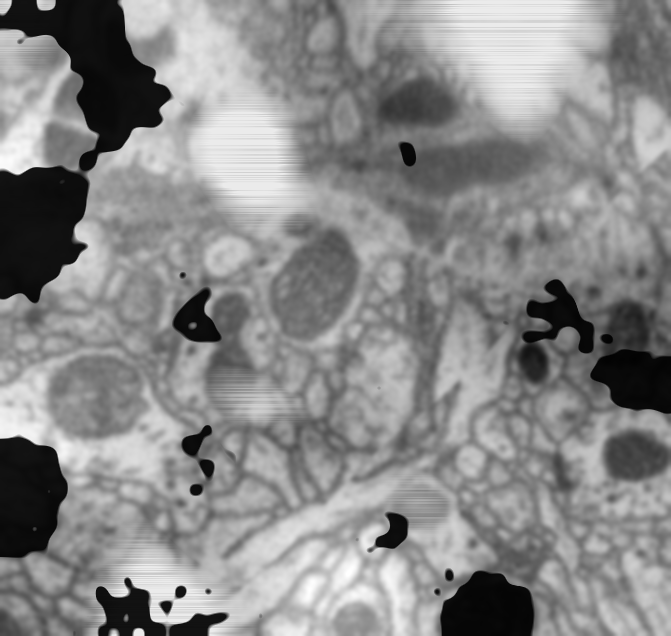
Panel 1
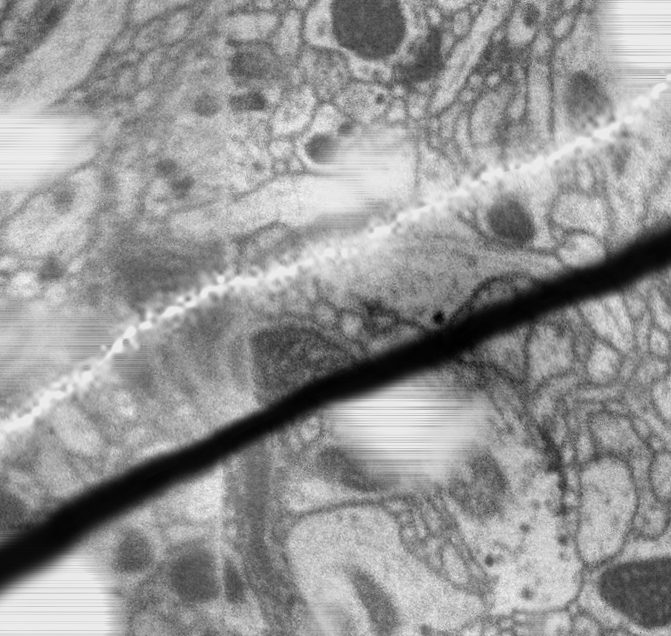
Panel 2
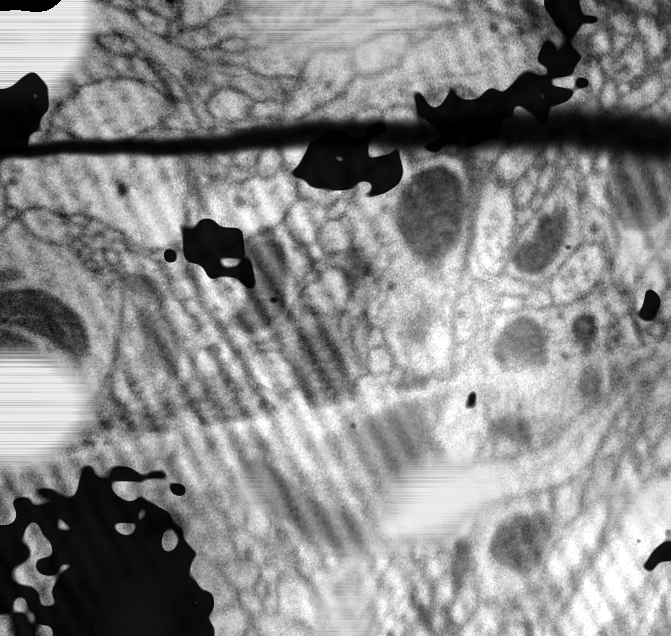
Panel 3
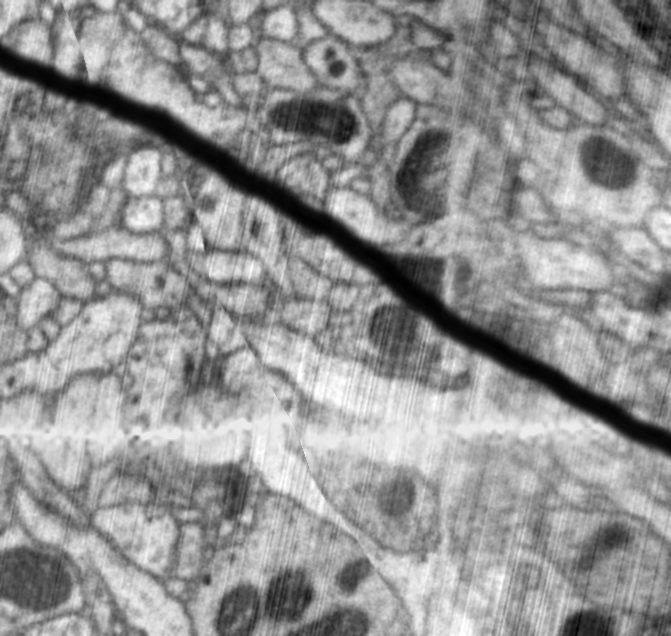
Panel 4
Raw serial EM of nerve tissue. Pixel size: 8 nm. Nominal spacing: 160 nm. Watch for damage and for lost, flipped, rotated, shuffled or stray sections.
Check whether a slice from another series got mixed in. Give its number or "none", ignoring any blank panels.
none

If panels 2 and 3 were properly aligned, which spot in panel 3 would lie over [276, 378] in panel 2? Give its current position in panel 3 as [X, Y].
[312, 385]

